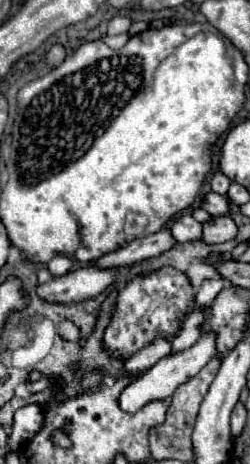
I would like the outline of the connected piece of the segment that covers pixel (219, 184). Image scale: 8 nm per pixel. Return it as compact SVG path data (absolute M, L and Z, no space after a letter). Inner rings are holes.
M217 172L217 174L213 176L213 180L211 180L211 188L213 188L213 192L217 192L217 194L221 194L221 196L227 194L229 184L231 184L231 180L229 180L223 172Z

